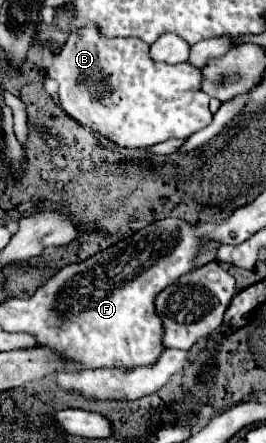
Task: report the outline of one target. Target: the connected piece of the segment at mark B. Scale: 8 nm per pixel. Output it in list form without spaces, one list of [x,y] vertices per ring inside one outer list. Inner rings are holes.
[[[89,24],[89,28],[81,28],[81,32],[69,32],[69,40],[67,40],[63,52],[53,56],[53,66],[49,68],[47,74],[49,74],[49,78],[57,80],[57,84],[59,84],[61,108],[71,118],[75,118],[83,126],[91,128],[93,132],[99,132],[101,136],[105,136],[107,140],[115,142],[117,146],[125,146],[125,148],[149,148],[149,146],[165,142],[169,138],[187,138],[187,136],[195,134],[197,130],[209,126],[211,118],[213,118],[213,114],[209,112],[209,96],[199,90],[199,86],[201,86],[201,72],[199,72],[199,68],[195,68],[195,66],[191,66],[187,62],[175,64],[175,66],[165,64],[165,62],[153,62],[151,56],[149,56],[149,44],[145,44],[143,40],[137,40],[137,38],[113,38],[113,40],[105,40],[105,36],[101,36],[101,32],[97,32],[97,28],[93,28],[93,24]]]

